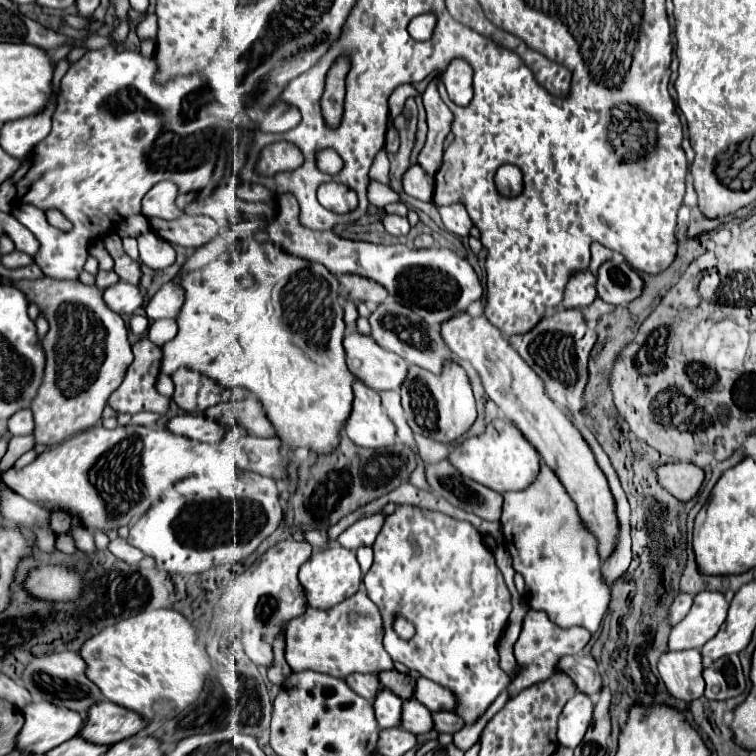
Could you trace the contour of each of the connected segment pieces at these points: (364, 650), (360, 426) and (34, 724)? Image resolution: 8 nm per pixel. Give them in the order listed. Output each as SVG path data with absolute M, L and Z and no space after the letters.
M358 591L352 597L344 599L342 603L334 605L332 609L314 609L308 607L304 615L292 619L286 629L286 663L290 665L292 671L318 671L326 675L334 675L338 679L344 679L350 673L374 673L378 675L380 671L392 669L392 659L390 655L382 649L382 619L378 613L378 607L368 599L366 591Z
M354 383L352 415L346 421L346 435L366 449L390 447L396 443L396 427L382 409L380 395L364 383Z
M38 701L26 705L26 721L16 739L16 749L26 755L46 753L72 739L82 729L84 719L76 711Z

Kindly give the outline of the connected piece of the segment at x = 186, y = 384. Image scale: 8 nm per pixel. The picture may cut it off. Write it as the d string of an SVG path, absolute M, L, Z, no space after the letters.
M180 369L172 375L174 395L172 399L186 413L204 413L204 409L218 405L222 401L232 401L232 391L224 389L212 379L206 379L200 373Z

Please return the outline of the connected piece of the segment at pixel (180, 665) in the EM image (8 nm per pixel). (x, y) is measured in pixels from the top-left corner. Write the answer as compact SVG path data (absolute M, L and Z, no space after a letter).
M174 609L142 611L142 615L134 615L134 619L106 627L82 643L80 655L86 661L86 677L98 685L102 695L138 713L148 723L154 719L152 707L158 699L170 699L178 709L192 705L212 669L194 627Z

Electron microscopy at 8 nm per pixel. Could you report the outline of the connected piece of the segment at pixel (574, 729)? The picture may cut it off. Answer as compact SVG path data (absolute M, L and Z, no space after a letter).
M576 693L560 713L558 743L574 749L582 741L586 729L592 723L592 711L594 711L594 703L590 701L590 697L584 693Z

